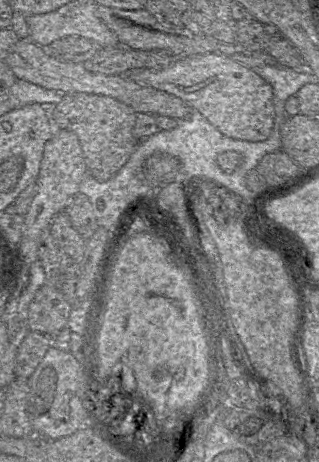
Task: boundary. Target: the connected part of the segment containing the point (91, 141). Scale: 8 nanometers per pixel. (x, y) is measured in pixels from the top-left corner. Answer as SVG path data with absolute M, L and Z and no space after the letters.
M64 93L62 99L50 108L51 121L55 129L74 132L80 142L87 173L99 182L111 179L128 161L139 141L133 135L137 113L126 104L104 95L87 93Z

